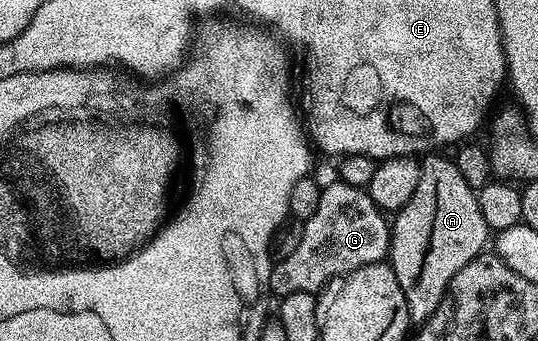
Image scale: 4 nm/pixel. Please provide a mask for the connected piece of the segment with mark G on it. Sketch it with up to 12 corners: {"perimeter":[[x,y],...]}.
{"perimeter":[[366,188],[323,189],[301,246],[274,261],[279,298],[384,263],[388,217]]}

